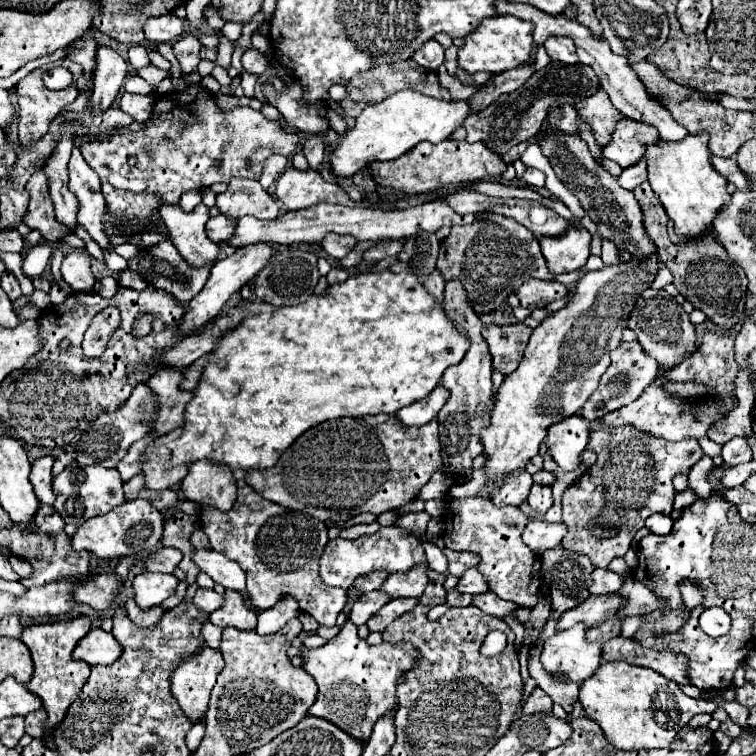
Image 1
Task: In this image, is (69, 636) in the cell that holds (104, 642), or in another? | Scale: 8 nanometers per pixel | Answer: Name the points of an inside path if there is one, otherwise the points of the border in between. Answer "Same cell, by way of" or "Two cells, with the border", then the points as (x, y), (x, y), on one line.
Two cells, with the border (92, 668), (84, 661), (75, 661), (72, 658), (72, 654), (80, 640), (94, 626)

